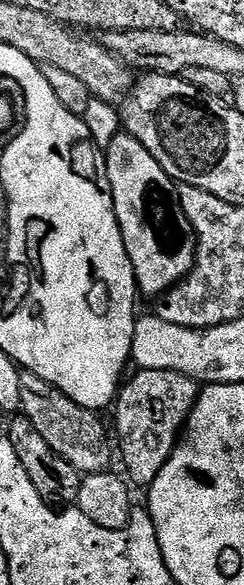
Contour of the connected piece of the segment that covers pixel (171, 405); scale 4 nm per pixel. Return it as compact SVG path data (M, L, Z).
M140 370L135 374L137 376L129 384L127 381L119 389L114 401L114 409L116 408L114 436L118 441L118 460L124 463L123 471L127 479L133 485L148 486L160 473L176 446L188 415L196 404L198 384L190 377L183 376L181 372L170 370Z

